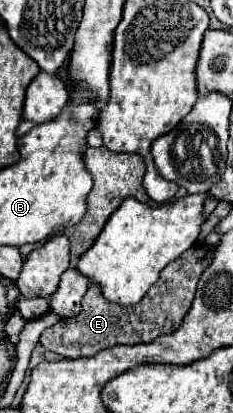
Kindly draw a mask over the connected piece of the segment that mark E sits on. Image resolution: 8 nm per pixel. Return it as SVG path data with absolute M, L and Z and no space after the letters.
M196 245L188 249L160 273L160 279L150 287L148 295L144 295L142 301L132 307L122 307L106 301L100 287L96 283L90 283L88 293L82 299L82 311L76 317L70 317L68 321L52 329L46 329L40 337L40 343L48 351L58 353L64 359L80 359L80 357L94 357L98 351L118 343L124 345L150 343L160 335L172 333L188 313L196 293L198 279L202 271L210 265L210 259L212 251L206 245Z

